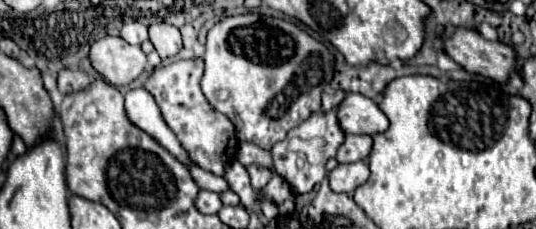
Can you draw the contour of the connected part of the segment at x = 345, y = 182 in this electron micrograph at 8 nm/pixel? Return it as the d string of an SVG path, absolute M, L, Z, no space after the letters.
M367 162L339 164L333 172L329 172L329 184L333 192L353 192L357 186L367 182L369 166Z

